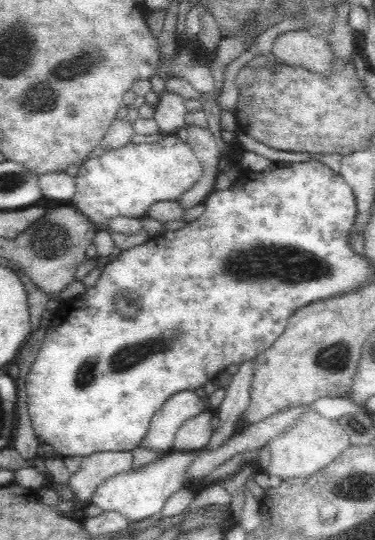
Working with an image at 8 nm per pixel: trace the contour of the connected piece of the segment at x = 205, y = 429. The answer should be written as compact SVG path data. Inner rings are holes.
M209 408L194 417L186 419L175 434L174 446L181 451L197 451L201 449L212 436L213 429L210 419L214 411Z

